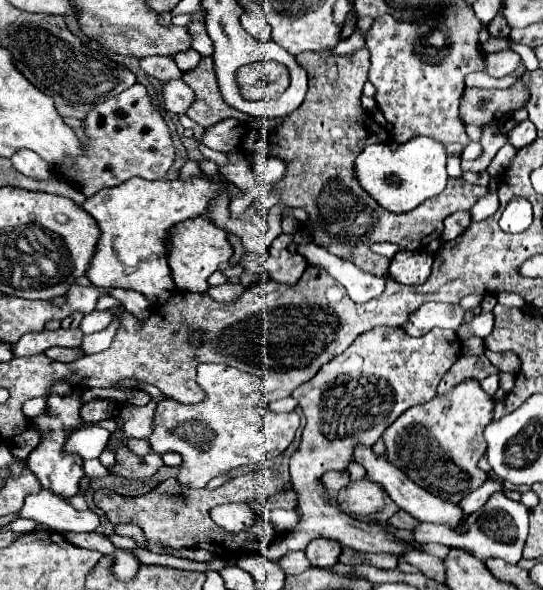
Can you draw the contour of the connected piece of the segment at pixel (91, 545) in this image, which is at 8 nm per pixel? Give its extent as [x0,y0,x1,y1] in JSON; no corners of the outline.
[64,532,115,554]

